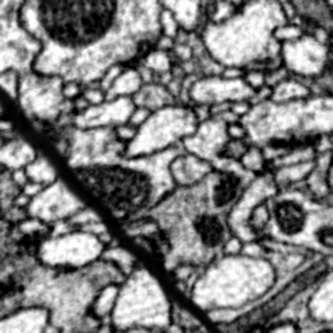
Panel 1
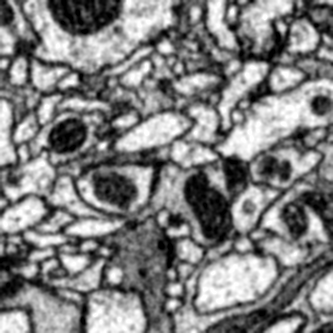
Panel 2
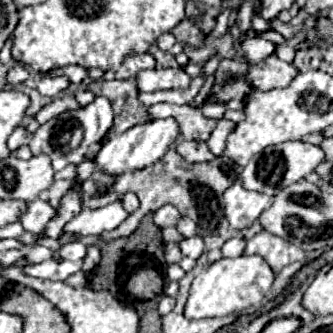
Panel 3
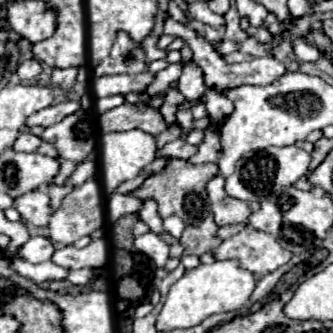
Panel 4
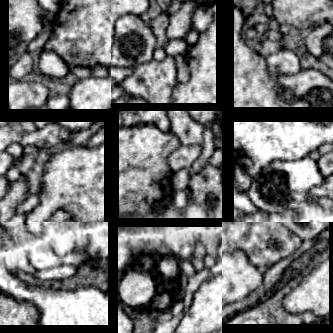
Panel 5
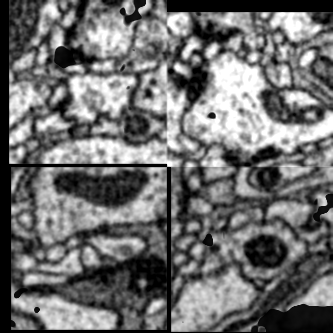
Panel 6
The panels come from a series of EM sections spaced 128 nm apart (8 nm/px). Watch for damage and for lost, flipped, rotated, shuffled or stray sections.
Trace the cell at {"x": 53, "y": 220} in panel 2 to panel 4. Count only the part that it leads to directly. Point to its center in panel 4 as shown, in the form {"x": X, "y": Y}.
{"x": 34, "y": 206}

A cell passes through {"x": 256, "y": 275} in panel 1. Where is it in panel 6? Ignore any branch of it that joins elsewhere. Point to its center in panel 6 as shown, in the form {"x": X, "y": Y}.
{"x": 204, "y": 302}

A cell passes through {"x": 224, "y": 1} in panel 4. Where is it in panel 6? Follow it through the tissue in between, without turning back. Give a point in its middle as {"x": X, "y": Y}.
{"x": 236, "y": 107}

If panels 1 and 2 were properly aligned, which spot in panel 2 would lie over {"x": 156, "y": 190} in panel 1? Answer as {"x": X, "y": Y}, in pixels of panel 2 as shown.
{"x": 164, "y": 182}

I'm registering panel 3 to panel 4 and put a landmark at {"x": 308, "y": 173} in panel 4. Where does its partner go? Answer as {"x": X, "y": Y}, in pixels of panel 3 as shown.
{"x": 317, "y": 172}

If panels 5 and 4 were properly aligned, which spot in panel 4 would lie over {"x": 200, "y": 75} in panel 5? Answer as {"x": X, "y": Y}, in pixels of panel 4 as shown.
{"x": 200, "y": 85}

